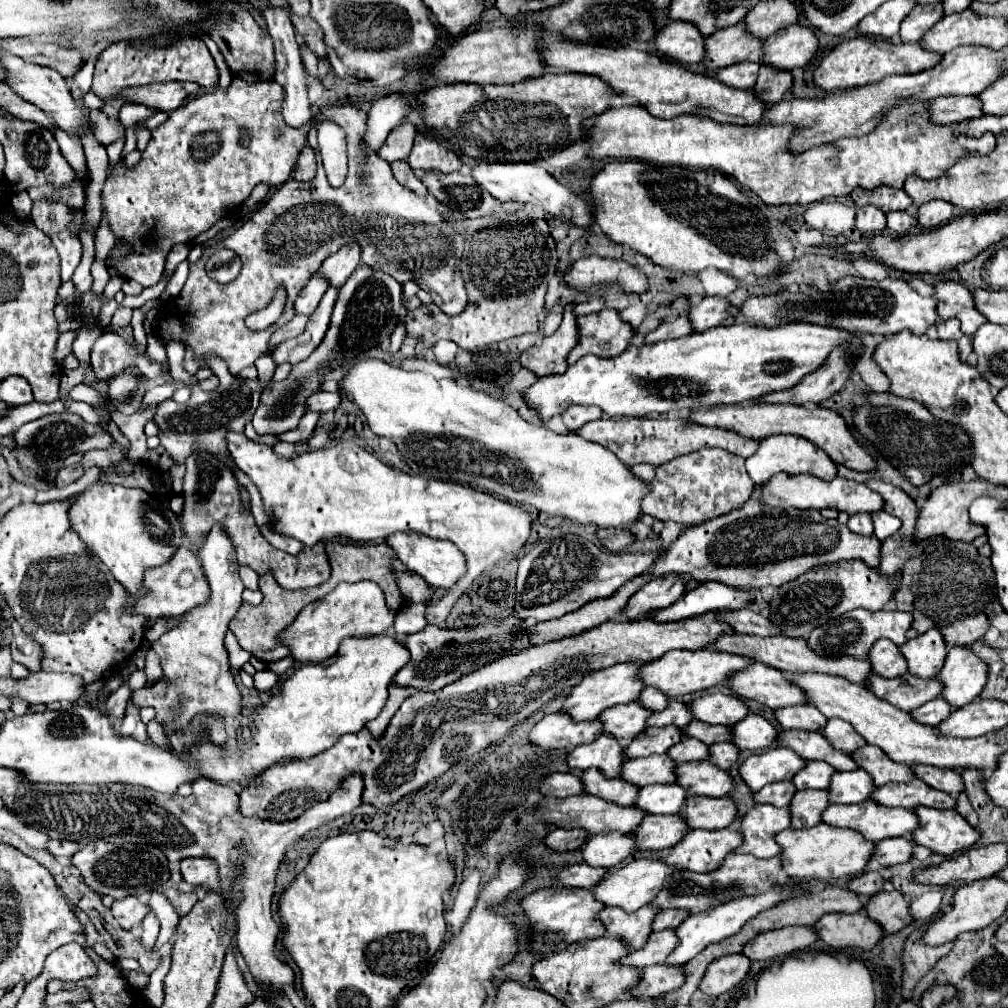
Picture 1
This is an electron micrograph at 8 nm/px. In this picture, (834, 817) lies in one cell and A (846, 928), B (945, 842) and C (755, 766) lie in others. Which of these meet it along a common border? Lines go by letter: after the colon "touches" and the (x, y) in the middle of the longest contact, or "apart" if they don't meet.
A: apart
B: touches (918, 822)
C: apart

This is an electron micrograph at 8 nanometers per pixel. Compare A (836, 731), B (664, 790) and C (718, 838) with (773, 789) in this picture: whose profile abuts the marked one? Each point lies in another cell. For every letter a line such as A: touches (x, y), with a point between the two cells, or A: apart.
A: apart
B: apart
C: apart

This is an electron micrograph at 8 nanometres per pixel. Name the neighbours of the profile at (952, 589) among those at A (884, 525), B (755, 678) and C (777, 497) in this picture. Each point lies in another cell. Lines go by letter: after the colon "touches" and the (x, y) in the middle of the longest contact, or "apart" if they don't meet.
A: touches (898, 519)
B: apart
C: touches (877, 492)

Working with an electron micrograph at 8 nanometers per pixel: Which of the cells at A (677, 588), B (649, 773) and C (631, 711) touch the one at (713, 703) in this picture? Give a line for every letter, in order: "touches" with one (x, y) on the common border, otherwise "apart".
A: apart
B: apart
C: apart

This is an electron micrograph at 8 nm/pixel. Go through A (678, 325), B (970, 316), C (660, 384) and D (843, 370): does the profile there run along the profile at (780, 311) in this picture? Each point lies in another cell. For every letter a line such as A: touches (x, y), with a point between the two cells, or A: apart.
A: apart
B: touches (935, 307)
C: touches (784, 324)
D: apart

